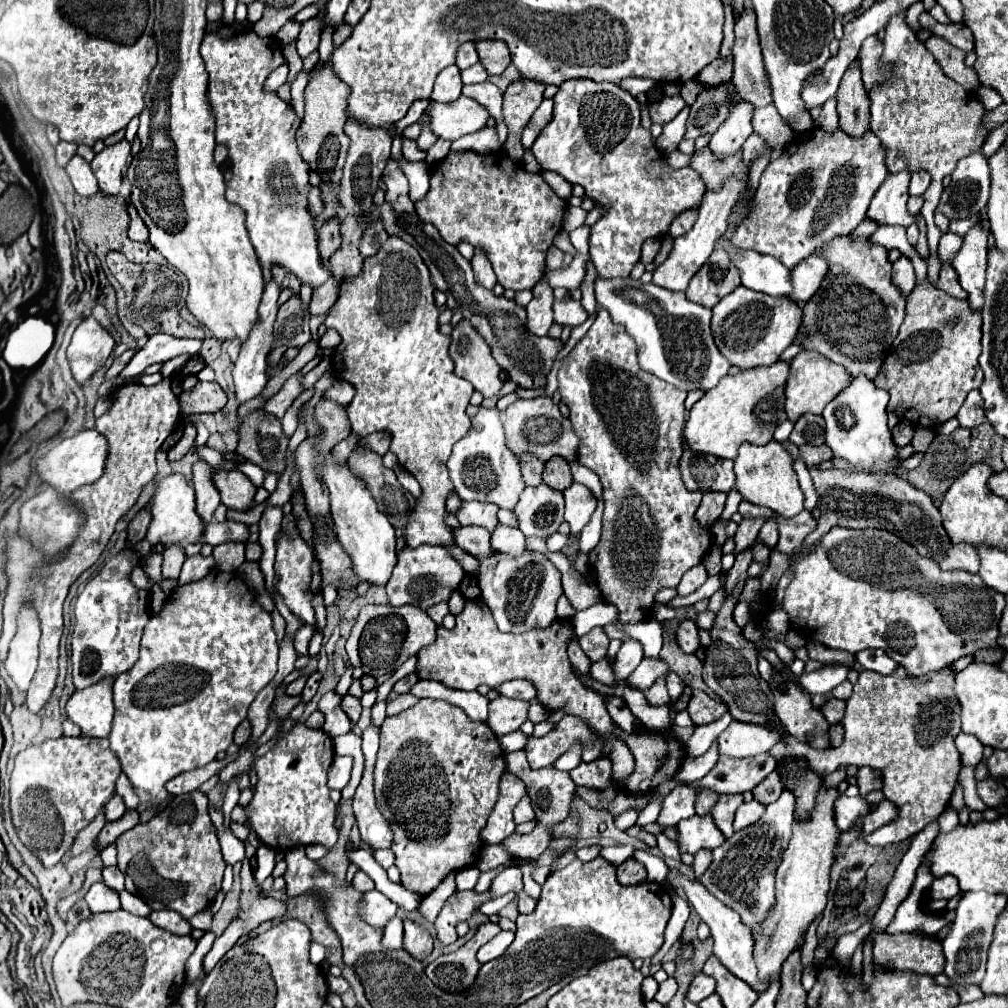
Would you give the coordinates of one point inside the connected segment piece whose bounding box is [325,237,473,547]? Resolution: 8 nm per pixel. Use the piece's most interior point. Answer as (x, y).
(391, 351)

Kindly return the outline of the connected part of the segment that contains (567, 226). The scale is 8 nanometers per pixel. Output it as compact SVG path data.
M569 207L567 213L565 213L565 219L563 219L563 229L573 231L573 229L581 227L583 221L585 221L585 215L587 213L581 207Z

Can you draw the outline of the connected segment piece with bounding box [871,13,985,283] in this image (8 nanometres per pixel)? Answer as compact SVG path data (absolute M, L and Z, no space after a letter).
M899 13L895 15L887 29L885 29L885 39L883 39L883 45L885 45L885 51L883 51L883 61L885 63L893 63L893 79L887 83L887 85L879 85L877 89L873 89L871 93L871 131L881 139L881 145L885 147L885 165L887 165L887 171L889 173L897 173L897 171L903 171L907 169L909 173L915 173L915 171L929 171L931 175L931 185L929 189L925 191L925 203L923 203L923 209L921 209L921 215L927 223L927 241L929 241L929 281L935 283L937 275L939 275L939 269L941 269L941 261L937 257L937 243L939 243L939 237L941 237L941 231L939 227L933 223L933 213L937 209L937 203L939 203L939 197L943 193L943 185L941 185L941 179L945 175L951 175L957 161L961 157L965 157L967 153L975 153L981 149L981 145L985 143L983 141L983 133L977 129L981 125L981 117L985 113L983 105L979 103L979 99L973 99L971 95L971 103L969 103L969 93L957 85L955 81L951 81L949 77L945 77L945 73L941 71L941 67L935 63L933 55L925 49L925 45L915 37L915 33L907 27L905 23L905 13Z

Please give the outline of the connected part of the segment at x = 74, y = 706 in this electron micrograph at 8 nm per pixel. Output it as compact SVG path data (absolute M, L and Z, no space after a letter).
M107 677L97 685L75 691L67 703L67 717L79 725L85 737L107 737L113 721L113 679Z

